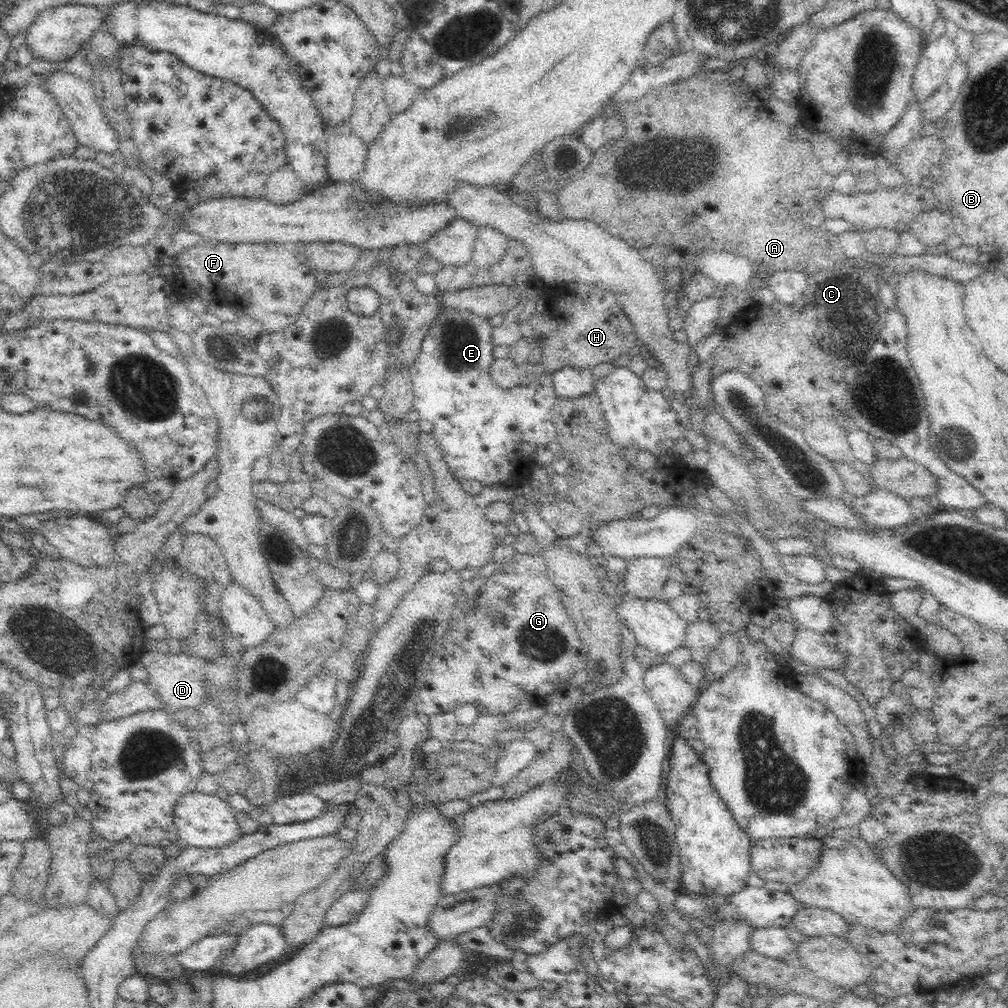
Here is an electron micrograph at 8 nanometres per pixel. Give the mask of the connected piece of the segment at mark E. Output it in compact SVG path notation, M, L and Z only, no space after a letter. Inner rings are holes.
M442 307L422 339L414 364L409 366L414 386L412 409L432 424L430 435L434 437L444 463L457 482L474 481L483 488L496 484L516 488L524 482L524 472L532 473L532 468L536 466L532 458L534 450L544 449L549 442L555 441L556 427L551 410L558 398L554 395L550 372L528 376L526 383L508 390L493 383L491 366L496 359L492 355L496 346L492 336L494 327L487 317Z

